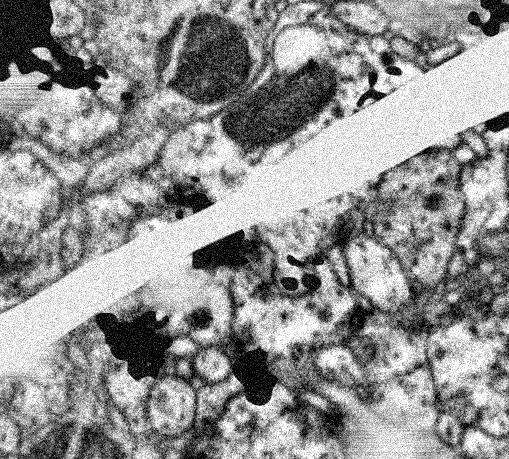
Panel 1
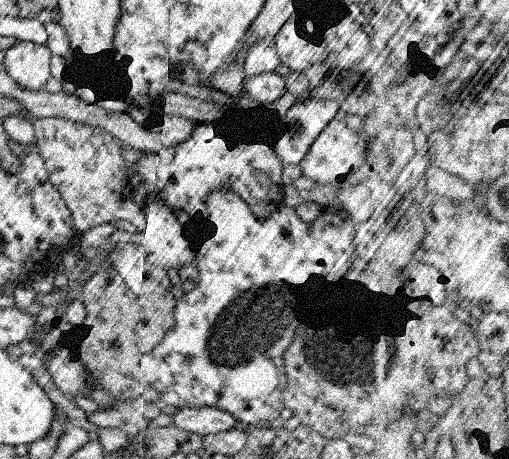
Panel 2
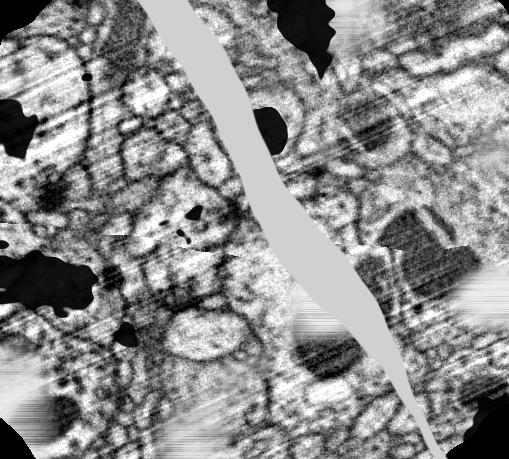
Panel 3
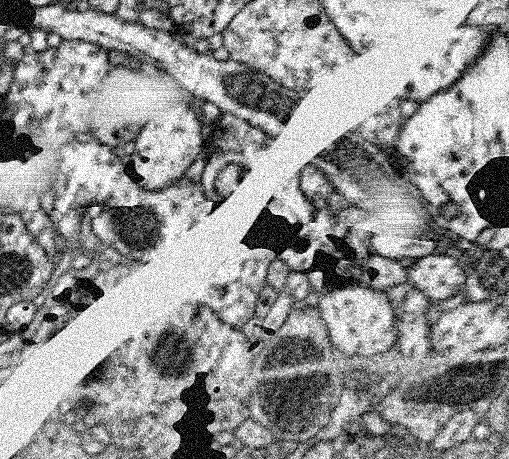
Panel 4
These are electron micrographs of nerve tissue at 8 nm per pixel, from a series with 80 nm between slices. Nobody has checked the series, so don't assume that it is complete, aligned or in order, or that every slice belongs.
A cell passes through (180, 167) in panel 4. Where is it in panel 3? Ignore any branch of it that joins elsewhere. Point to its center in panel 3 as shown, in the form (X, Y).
(203, 336)

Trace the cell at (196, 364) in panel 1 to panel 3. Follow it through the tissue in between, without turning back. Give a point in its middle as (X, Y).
(143, 150)

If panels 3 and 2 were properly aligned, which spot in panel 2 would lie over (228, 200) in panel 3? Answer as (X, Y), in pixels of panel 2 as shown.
(286, 186)

